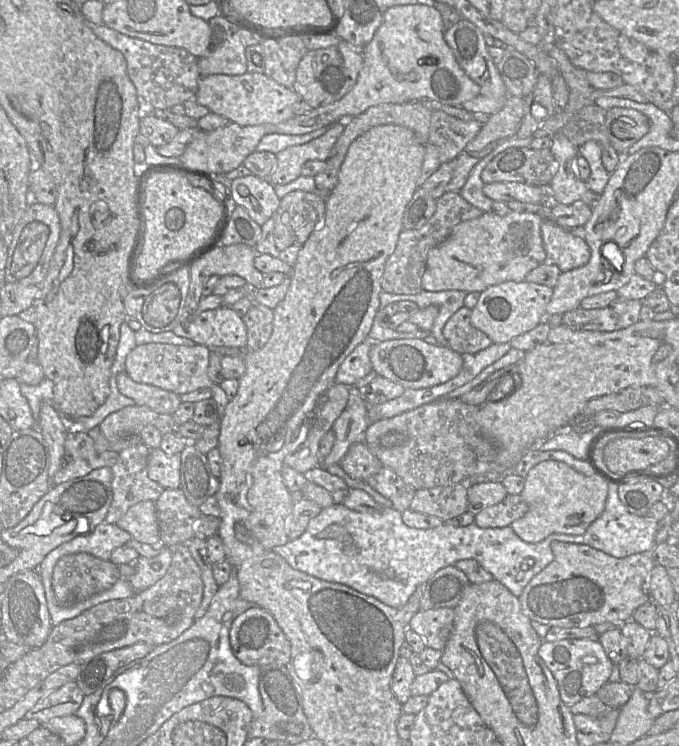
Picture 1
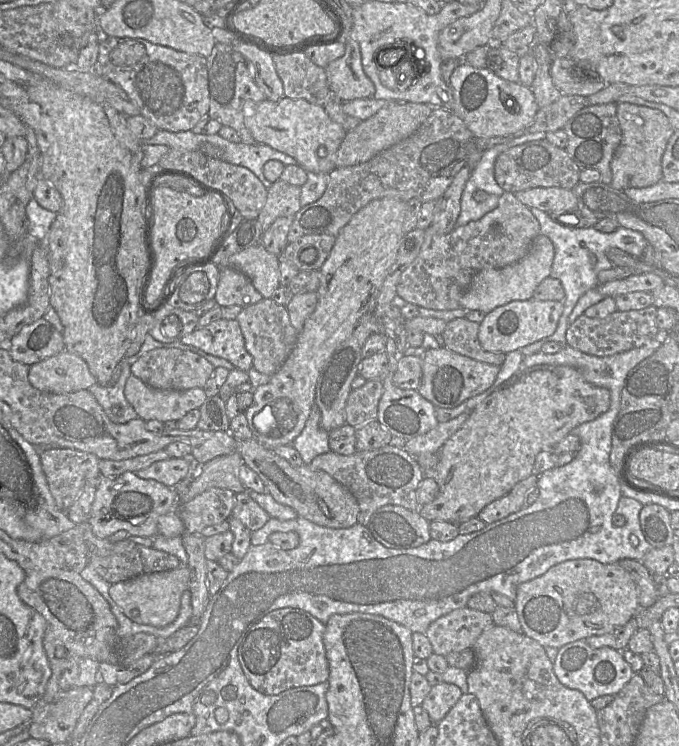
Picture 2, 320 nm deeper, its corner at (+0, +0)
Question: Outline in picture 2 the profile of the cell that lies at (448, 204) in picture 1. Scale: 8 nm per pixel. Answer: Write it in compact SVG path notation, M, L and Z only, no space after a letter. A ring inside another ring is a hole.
M504 192L496 209L477 221L455 227L450 233L440 235L431 225L425 230L424 241L418 256L402 272L397 284L397 294L406 302L432 310L454 310L461 307L460 299L469 289L473 278L482 270L504 268L522 260L534 239L541 234L540 224L529 207L521 203L514 193Z

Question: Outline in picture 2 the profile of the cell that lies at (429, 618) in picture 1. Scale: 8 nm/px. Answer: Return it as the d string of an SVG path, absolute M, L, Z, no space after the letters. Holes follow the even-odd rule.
M463 607L436 619L429 625L425 635L431 642L434 653L447 656L451 652L473 648L473 645L482 632L492 625L494 625L494 621L490 613Z

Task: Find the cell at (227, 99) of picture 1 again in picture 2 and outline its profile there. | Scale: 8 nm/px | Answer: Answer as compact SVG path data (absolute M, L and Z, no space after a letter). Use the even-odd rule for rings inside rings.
M286 96L279 101L264 99L256 104L245 116L245 125L258 144L266 144L293 157L304 170L317 174L330 173L336 168L337 151L347 133L340 124L328 116L323 106L312 104L305 99L292 99Z

